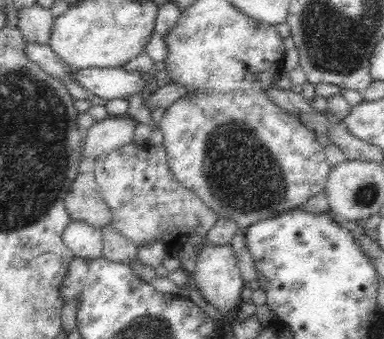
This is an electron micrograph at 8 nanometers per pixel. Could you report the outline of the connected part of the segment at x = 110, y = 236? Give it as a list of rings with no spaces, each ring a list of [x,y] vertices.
[[[112,223],[102,228],[101,233],[102,253],[100,257],[125,264],[130,264],[135,260],[139,247],[131,239],[116,231]]]

